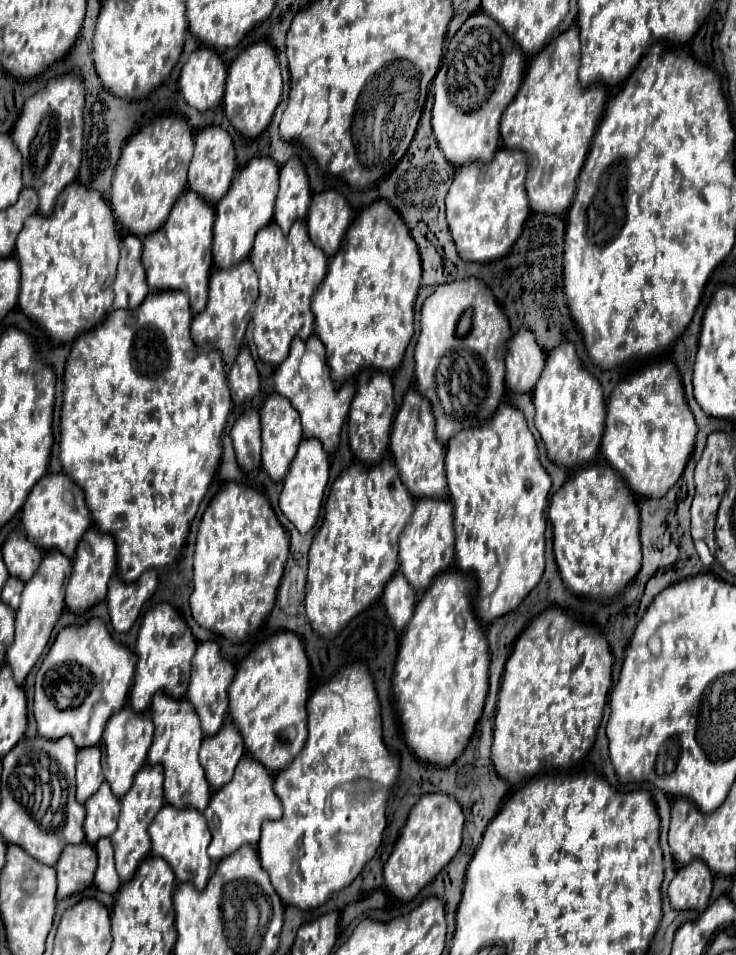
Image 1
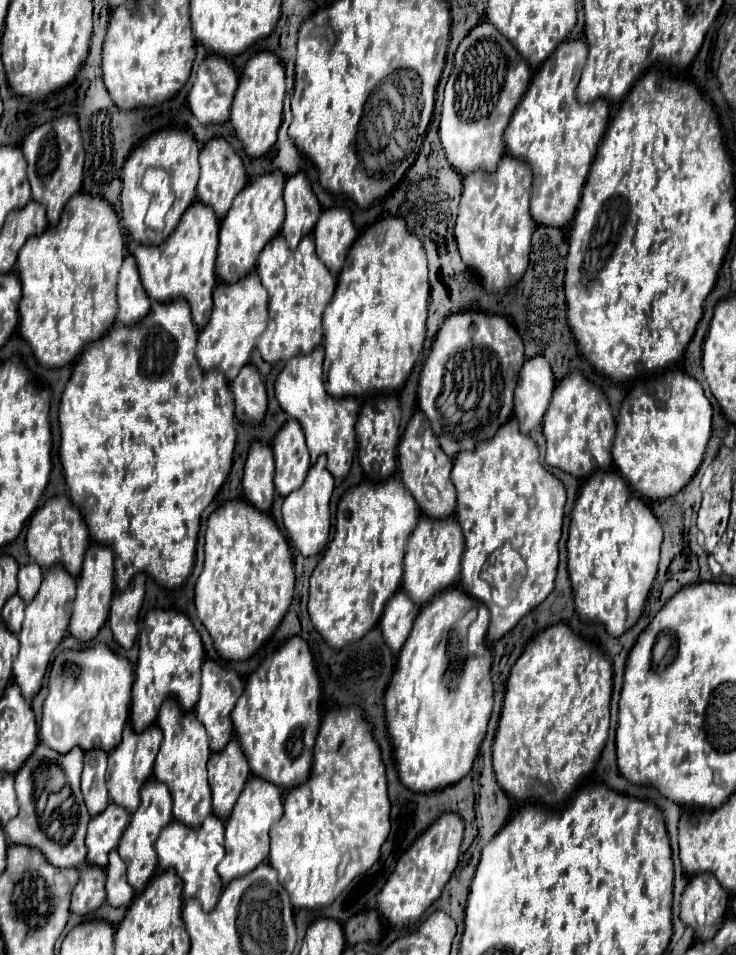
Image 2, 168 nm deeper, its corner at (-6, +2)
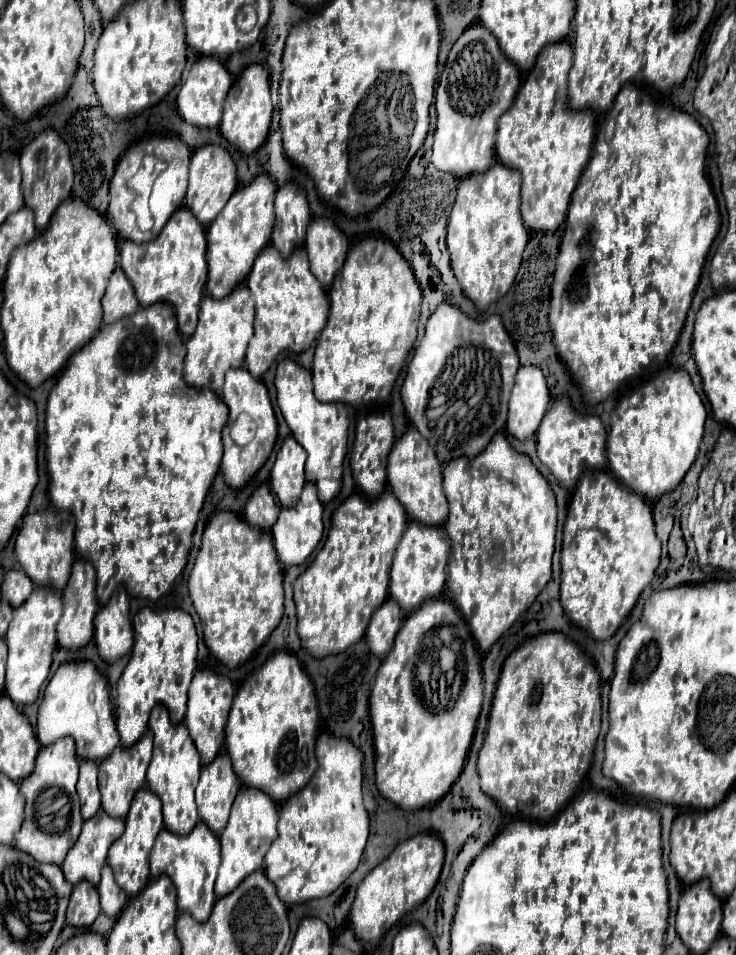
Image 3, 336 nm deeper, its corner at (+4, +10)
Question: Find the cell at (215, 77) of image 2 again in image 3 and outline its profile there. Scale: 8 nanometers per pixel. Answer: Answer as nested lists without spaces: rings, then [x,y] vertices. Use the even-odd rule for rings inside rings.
[[[211,56],[199,58],[193,64],[187,80],[183,82],[183,86],[179,90],[179,96],[177,96],[179,114],[185,118],[185,122],[189,122],[197,128],[219,126],[221,114],[223,114],[223,102],[225,102],[225,96],[227,96],[231,84],[233,84],[233,76],[227,72],[225,64],[219,58],[211,58]]]

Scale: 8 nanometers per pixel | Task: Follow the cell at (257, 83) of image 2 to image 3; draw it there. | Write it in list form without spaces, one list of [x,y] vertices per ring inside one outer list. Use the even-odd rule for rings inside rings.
[[[251,64],[239,76],[235,88],[229,90],[219,130],[235,148],[239,148],[243,154],[251,154],[265,142],[271,124],[271,114],[273,114],[273,104],[269,94],[269,72],[261,64]]]

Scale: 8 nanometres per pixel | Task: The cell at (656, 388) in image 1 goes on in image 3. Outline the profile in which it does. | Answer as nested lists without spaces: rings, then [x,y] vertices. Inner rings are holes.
[[[663,370],[653,382],[619,400],[607,436],[609,468],[621,484],[645,498],[673,492],[695,462],[707,412],[685,370]]]

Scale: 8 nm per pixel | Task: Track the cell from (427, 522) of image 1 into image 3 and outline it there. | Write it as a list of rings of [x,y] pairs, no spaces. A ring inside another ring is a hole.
[[[409,522],[393,556],[391,584],[389,584],[391,598],[401,606],[405,614],[417,610],[425,600],[439,598],[445,588],[447,564],[449,564],[449,540],[445,540],[445,530]]]

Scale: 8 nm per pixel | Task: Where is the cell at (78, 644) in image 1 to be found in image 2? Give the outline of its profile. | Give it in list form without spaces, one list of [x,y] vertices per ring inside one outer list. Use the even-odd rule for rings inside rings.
[[[93,644],[83,650],[63,650],[51,664],[49,694],[43,702],[41,742],[63,754],[73,746],[83,750],[103,748],[111,752],[119,744],[123,726],[129,720],[131,688],[135,682],[133,664],[115,654],[107,644]]]

